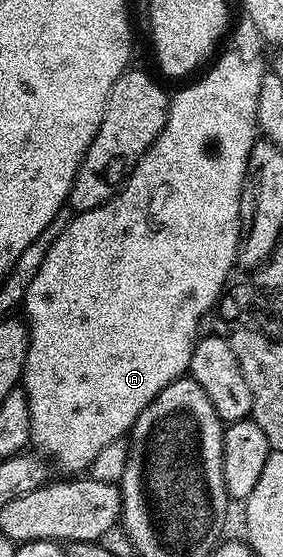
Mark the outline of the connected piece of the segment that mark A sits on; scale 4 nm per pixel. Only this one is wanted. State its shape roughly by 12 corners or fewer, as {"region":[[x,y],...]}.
{"region":[[263,66],[174,90],[23,319],[65,473],[189,370],[234,274]]}

